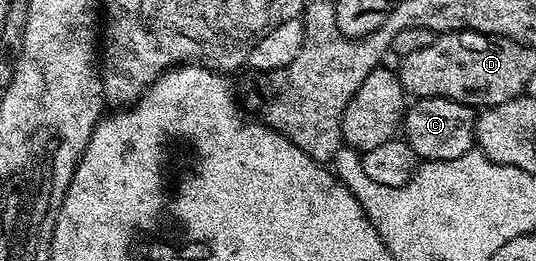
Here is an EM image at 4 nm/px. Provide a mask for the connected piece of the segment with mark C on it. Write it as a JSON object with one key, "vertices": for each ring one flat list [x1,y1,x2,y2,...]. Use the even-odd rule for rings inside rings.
{"vertices":[[421,97,412,100,403,114,401,133,413,147,416,158,424,162,452,161,472,152,475,144,476,110,465,103,440,97]]}

